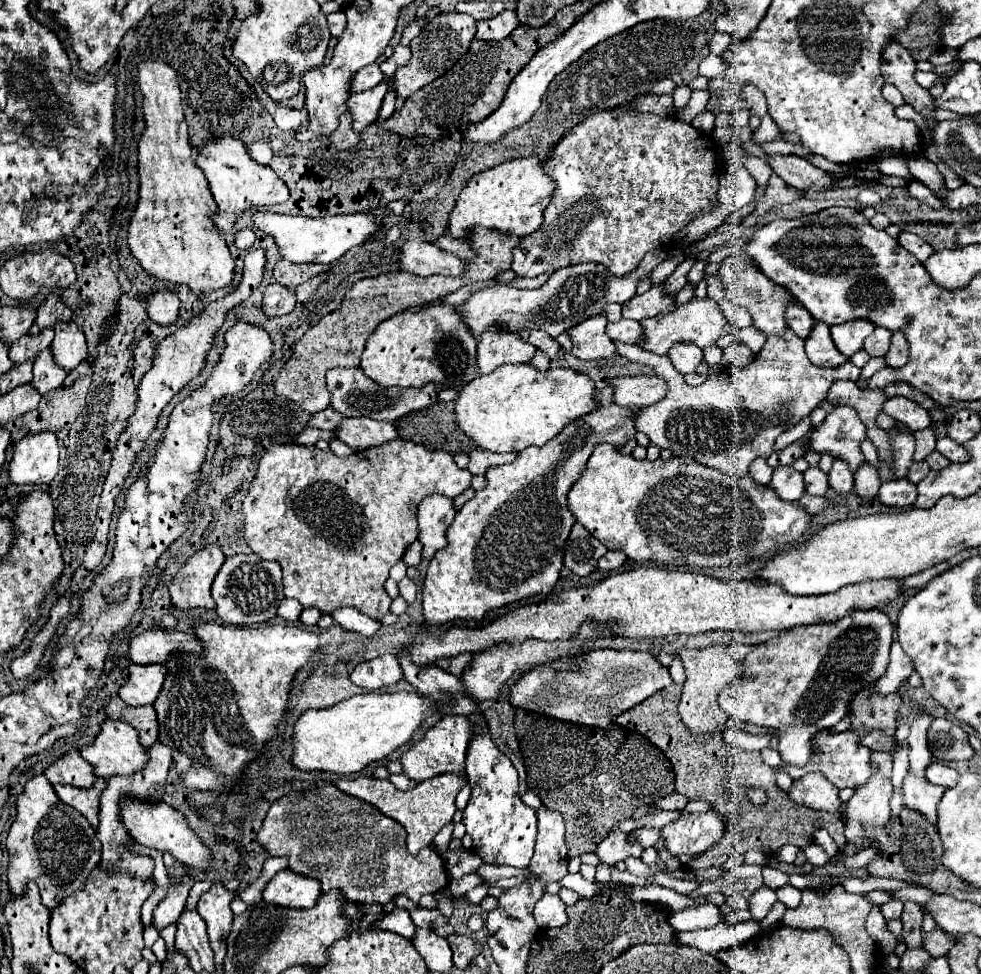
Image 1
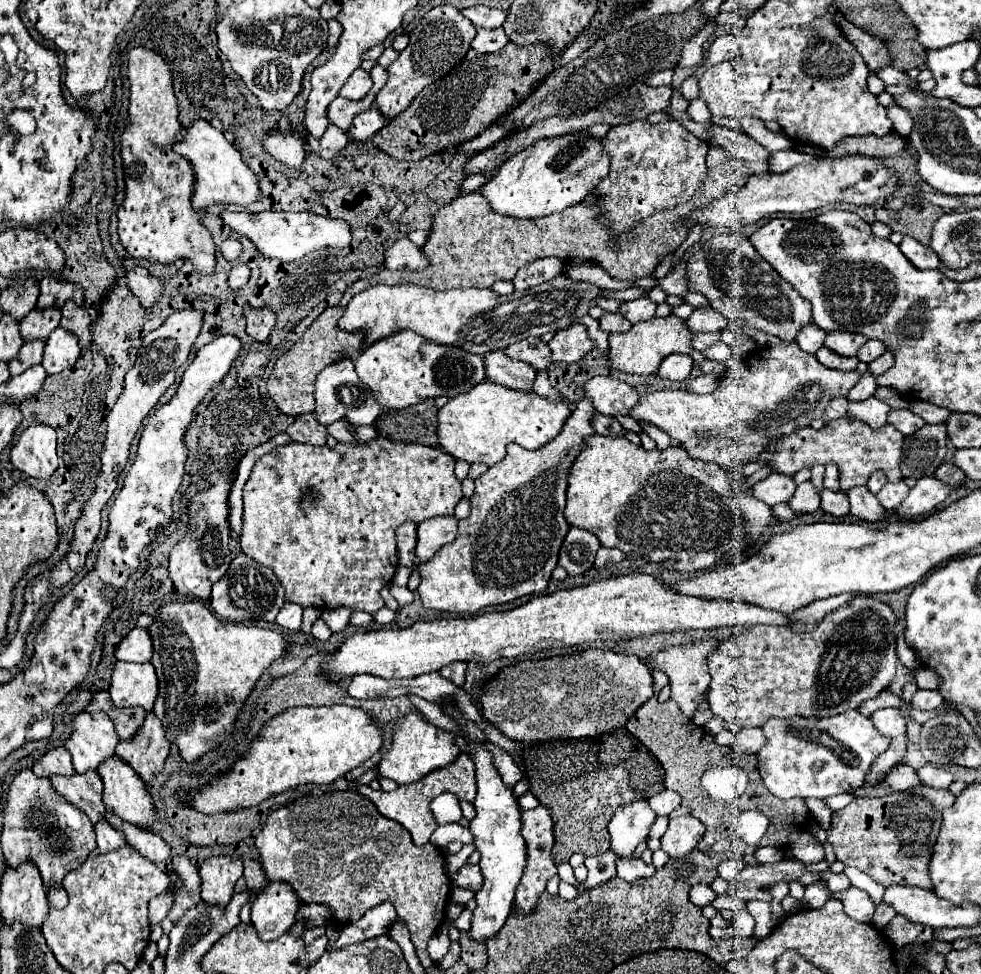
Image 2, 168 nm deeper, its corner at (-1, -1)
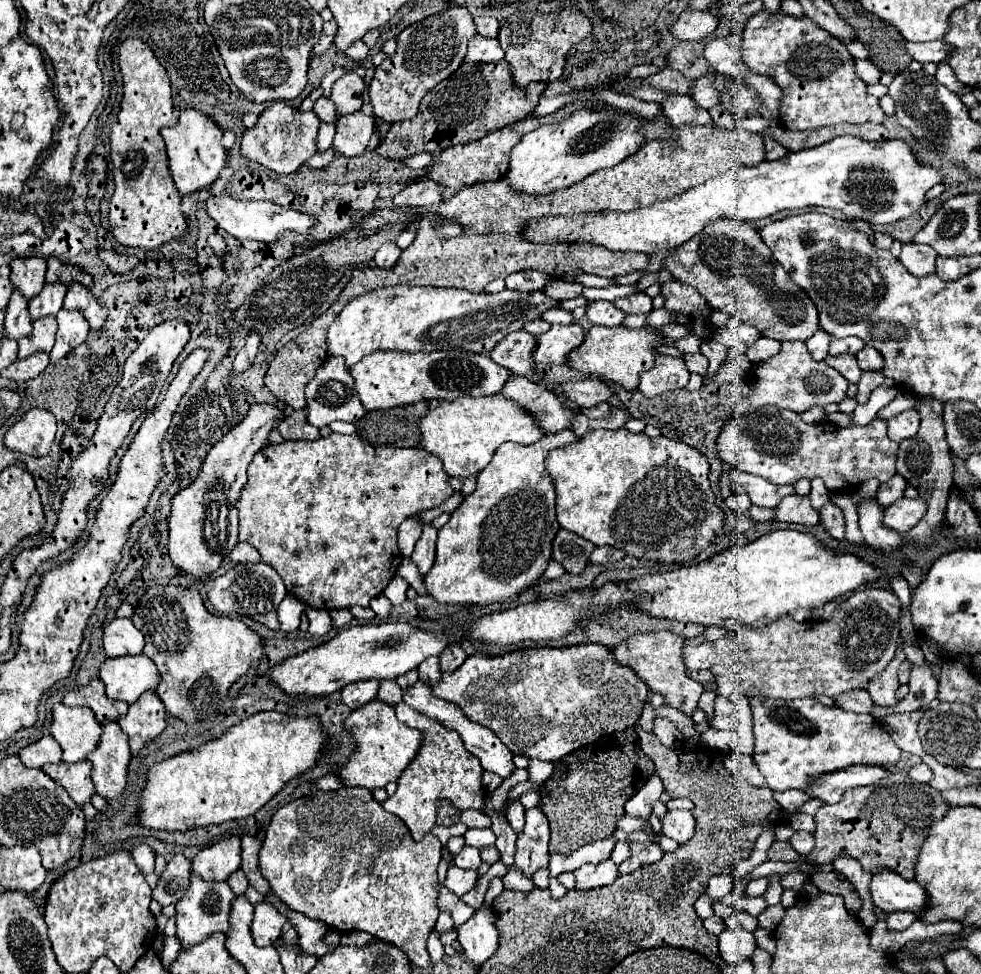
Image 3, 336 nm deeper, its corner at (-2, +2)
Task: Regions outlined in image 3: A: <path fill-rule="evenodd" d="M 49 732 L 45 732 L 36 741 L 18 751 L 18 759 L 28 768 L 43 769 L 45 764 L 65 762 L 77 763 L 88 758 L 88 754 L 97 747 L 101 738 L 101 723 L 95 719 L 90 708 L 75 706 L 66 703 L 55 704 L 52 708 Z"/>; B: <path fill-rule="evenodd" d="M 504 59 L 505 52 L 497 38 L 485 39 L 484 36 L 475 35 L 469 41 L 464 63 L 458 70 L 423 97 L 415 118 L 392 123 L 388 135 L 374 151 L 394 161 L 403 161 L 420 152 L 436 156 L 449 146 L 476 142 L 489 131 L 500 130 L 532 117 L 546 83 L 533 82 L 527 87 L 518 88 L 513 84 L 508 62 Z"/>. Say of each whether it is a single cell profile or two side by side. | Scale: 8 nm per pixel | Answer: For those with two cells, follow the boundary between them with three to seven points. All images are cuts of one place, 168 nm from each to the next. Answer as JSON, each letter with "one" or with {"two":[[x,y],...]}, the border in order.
{"A":{"two":[[49,732],[61,750],[62,760]]},"B":{"two":[[503,60],[486,63],[464,63]]}}

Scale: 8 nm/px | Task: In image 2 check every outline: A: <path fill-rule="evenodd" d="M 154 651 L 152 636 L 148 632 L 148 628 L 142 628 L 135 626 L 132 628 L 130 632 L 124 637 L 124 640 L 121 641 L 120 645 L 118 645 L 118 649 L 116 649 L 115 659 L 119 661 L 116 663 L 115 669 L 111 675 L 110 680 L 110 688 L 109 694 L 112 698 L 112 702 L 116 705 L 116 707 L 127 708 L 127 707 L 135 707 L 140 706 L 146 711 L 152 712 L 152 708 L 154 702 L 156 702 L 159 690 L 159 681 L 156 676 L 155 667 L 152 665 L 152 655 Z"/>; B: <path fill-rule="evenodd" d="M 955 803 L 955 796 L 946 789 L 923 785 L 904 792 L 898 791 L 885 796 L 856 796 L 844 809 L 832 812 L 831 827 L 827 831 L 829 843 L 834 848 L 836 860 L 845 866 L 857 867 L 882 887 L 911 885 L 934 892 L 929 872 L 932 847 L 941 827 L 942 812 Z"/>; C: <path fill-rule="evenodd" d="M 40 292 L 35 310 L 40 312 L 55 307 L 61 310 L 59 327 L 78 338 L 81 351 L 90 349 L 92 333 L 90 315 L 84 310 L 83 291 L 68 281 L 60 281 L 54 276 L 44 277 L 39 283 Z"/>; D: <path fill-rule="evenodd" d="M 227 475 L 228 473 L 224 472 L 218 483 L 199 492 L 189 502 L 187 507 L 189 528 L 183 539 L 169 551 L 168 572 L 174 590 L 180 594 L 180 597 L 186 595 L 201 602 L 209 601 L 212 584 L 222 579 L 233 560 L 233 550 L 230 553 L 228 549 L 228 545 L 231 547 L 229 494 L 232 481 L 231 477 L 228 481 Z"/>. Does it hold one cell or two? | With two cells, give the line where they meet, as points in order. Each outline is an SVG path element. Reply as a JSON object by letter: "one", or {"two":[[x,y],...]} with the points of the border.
{"A":{"two":[[150,661],[134,662],[119,662]]},"B":"one","C":{"two":[[82,306],[69,299],[60,309]]},"D":"one"}

